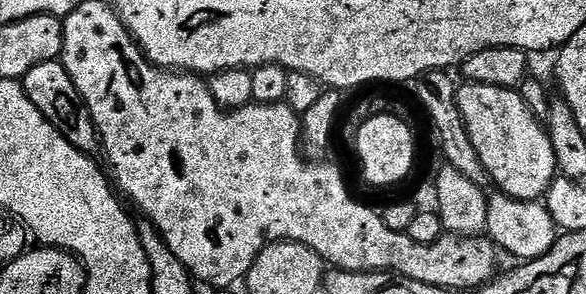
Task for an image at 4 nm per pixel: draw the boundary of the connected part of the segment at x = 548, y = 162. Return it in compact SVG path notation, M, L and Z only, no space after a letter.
M470 82L458 89L457 103L459 112L463 116L463 124L471 136L471 144L475 144L475 152L479 152L479 160L483 160L483 168L487 168L490 183L500 193L511 196L515 200L535 202L544 199L549 191L549 185L559 174L555 148L551 148L548 129L529 111L520 93L517 90Z

